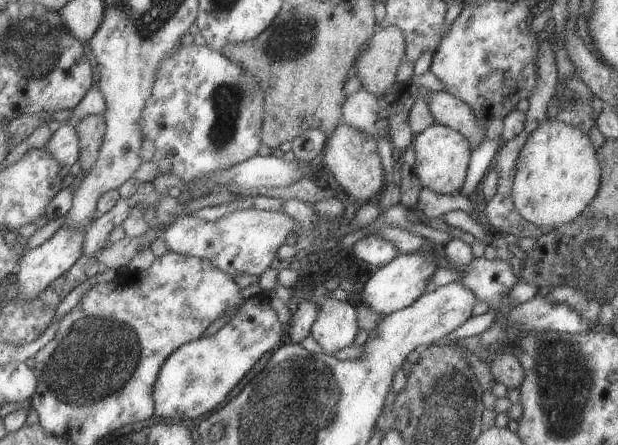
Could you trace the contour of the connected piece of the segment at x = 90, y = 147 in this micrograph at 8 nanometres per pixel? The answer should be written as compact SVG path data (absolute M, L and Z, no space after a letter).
M87 115L75 125L75 131L79 138L78 162L81 170L87 172L96 162L99 146L105 133L105 120L102 115Z

